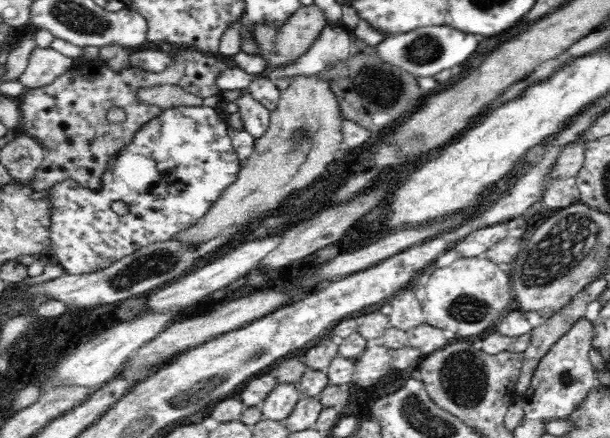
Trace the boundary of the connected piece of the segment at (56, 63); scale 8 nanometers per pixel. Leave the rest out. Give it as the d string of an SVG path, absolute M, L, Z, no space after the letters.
M36 47L30 53L29 64L19 80L28 86L28 89L48 85L83 62L83 58L64 55L54 48Z

